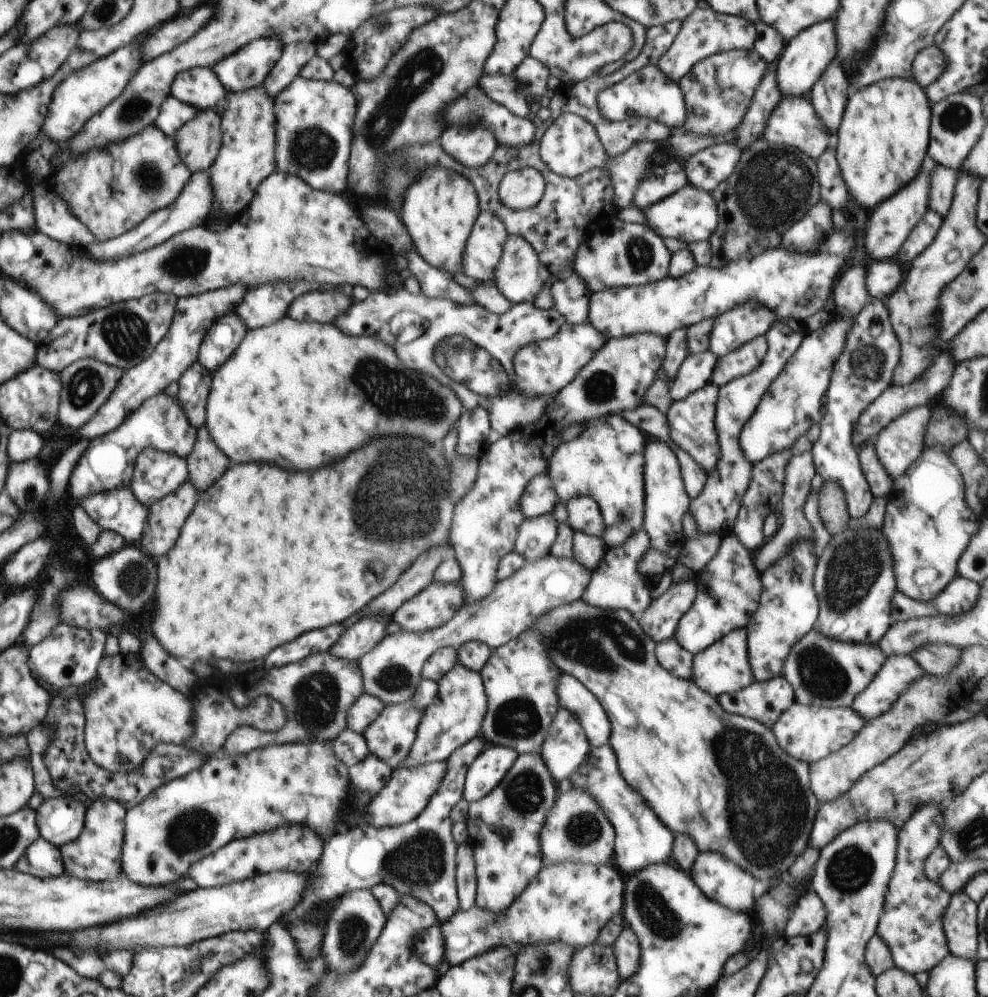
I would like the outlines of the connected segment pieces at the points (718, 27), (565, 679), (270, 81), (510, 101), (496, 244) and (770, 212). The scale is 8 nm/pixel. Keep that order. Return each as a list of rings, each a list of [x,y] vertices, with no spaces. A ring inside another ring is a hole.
[[[698,7],[688,18],[681,21],[681,29],[672,46],[662,55],[656,66],[678,83],[698,61],[710,55],[734,49],[752,49],[756,31],[755,24],[741,16],[719,13],[710,7]]]
[[[562,674],[557,686],[557,695],[559,706],[566,707],[579,718],[592,747],[609,744],[610,719],[598,699],[594,698],[577,678]]]
[[[307,42],[284,46],[280,60],[266,76],[262,84],[268,96],[280,94],[299,75],[301,66],[316,55],[316,45]]]
[[[484,74],[480,80],[480,88],[490,100],[505,106],[517,117],[526,118],[530,113],[531,99],[514,76]]]
[[[480,211],[462,253],[461,272],[475,281],[492,281],[508,236],[505,224],[490,211]]]
[[[764,141],[752,143],[739,156],[732,174],[723,180],[711,192],[716,201],[718,224],[709,236],[711,244],[711,261],[709,266],[722,268],[730,261],[751,254],[763,253],[766,249],[776,249],[780,246],[783,234],[799,220],[802,220],[808,210],[821,201],[820,183],[816,160],[791,146],[784,146]]]

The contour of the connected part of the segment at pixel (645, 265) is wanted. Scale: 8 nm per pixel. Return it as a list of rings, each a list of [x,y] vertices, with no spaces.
[[[612,218],[612,226],[609,230],[598,230],[590,237],[586,237],[580,243],[575,254],[573,268],[581,276],[583,283],[590,292],[595,293],[606,289],[622,287],[641,287],[648,283],[657,283],[669,276],[669,262],[671,253],[664,245],[662,237],[658,236],[648,225],[631,222],[620,222],[618,218]]]

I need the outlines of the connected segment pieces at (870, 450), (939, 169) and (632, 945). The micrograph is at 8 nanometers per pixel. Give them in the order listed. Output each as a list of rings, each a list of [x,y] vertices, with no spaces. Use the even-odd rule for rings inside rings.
[[[873,442],[865,443],[858,449],[862,472],[875,497],[887,497],[894,489],[893,478],[887,474],[878,458]]]
[[[931,164],[929,208],[943,218],[949,213],[959,172],[944,165]]]
[[[626,925],[613,946],[617,962],[617,971],[622,981],[638,973],[641,948],[636,933]]]

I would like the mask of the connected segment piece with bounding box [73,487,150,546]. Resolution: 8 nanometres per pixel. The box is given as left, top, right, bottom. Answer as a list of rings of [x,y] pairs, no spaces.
[[[130,487],[73,499],[99,522],[103,530],[117,532],[125,537],[129,546],[141,544],[150,507],[140,502]]]

